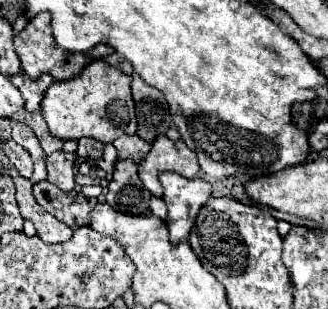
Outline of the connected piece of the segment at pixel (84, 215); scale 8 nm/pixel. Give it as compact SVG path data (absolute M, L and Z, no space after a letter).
M39 181L33 189L33 195L47 213L57 217L71 229L89 225L91 209L97 205L95 197L85 197L77 191L65 193L55 185L51 185L49 181Z

